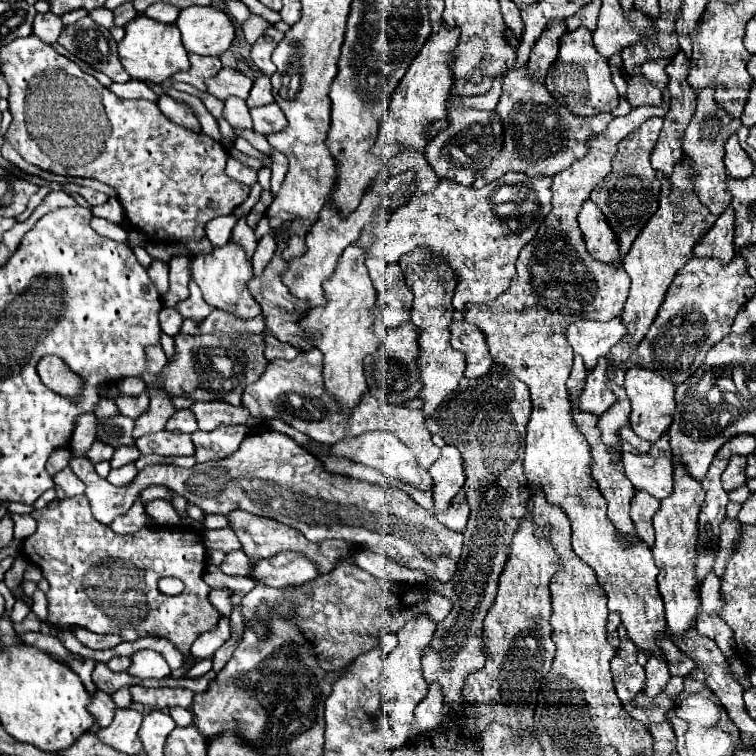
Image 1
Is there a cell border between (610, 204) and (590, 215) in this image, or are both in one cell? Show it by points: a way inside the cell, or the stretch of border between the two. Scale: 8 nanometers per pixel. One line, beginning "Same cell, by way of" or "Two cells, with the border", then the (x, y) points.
Two cells, with the border (590, 198), (602, 210), (602, 213), (606, 216), (607, 222), (610, 224), (611, 230), (614, 230), (614, 233), (618, 236), (620, 257), (622, 259)

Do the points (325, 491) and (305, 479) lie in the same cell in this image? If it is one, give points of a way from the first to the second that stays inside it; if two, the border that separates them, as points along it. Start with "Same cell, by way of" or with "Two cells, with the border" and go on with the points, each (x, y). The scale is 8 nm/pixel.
Same cell, by way of (318, 484)

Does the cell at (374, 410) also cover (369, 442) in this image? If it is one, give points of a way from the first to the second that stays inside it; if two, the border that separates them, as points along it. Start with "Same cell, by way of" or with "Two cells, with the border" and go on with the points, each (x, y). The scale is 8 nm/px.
Two cells, with the border (327, 447), (347, 438), (359, 437), (370, 431), (385, 431), (397, 435), (398, 439), (401, 439), (414, 452), (418, 463), (428, 469)

